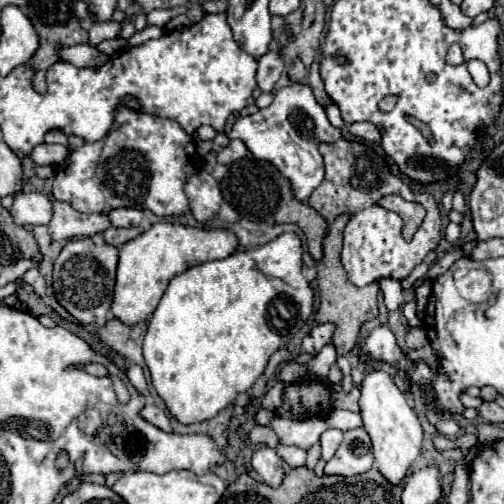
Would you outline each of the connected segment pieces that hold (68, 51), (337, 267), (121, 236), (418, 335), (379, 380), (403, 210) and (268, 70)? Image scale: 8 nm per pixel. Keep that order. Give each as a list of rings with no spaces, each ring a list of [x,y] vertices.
[[[74,44],[70,48],[60,48],[58,56],[60,56],[60,60],[70,62],[70,64],[74,64],[78,68],[102,66],[108,60],[108,56],[104,56],[94,46],[88,46],[88,44]]]
[[[342,214],[342,216],[336,216],[336,220],[328,226],[328,232],[324,236],[324,258],[316,264],[318,266],[318,290],[320,290],[320,306],[316,310],[316,316],[314,316],[314,322],[322,324],[322,322],[330,322],[336,326],[334,330],[334,336],[332,336],[332,344],[336,348],[336,354],[338,356],[346,356],[354,344],[356,344],[356,338],[358,338],[358,330],[362,326],[362,322],[366,320],[372,320],[378,316],[378,306],[376,306],[376,294],[378,294],[378,284],[368,284],[368,286],[354,286],[348,276],[346,276],[346,270],[342,268],[342,262],[340,262],[340,250],[342,250],[342,230],[346,226],[346,222],[350,220],[348,214]]]
[[[114,226],[106,228],[106,232],[102,232],[104,242],[106,242],[106,244],[112,244],[112,246],[116,246],[116,248],[120,248],[120,246],[126,244],[128,240],[136,238],[138,234],[140,234],[140,228],[114,228]]]
[[[420,328],[420,330],[410,330],[406,344],[408,344],[408,348],[422,348],[424,344],[428,344],[428,338],[426,338],[426,334],[424,334],[424,328]]]
[[[370,368],[360,384],[360,392],[360,416],[372,440],[376,466],[392,484],[398,484],[420,454],[422,426],[418,422],[418,416],[414,408],[408,406],[402,390],[396,386],[390,372],[386,372],[384,368]]]
[[[386,196],[380,200],[380,204],[384,204],[388,210],[396,212],[402,220],[404,220],[404,238],[410,240],[414,236],[414,232],[418,230],[418,226],[422,224],[426,212],[418,202],[408,202],[400,196]]]
[[[270,48],[264,56],[258,58],[258,72],[256,82],[262,92],[272,92],[274,84],[278,82],[280,74],[284,70],[284,60],[278,48]]]

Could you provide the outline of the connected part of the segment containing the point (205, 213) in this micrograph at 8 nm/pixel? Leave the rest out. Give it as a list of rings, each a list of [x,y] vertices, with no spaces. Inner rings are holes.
[[[200,170],[188,180],[186,196],[190,200],[192,214],[198,222],[206,224],[208,220],[216,218],[222,204],[222,194],[220,194],[218,182],[208,172]]]

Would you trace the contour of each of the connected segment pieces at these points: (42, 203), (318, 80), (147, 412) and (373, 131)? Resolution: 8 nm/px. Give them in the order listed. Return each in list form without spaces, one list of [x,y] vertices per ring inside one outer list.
[[[16,192],[14,194],[14,206],[12,216],[22,226],[34,226],[34,224],[48,224],[52,216],[52,202],[44,194],[26,194]]]
[[[314,61],[309,70],[309,85],[316,100],[324,107],[330,104],[330,100],[324,90],[324,82],[320,75],[319,63]]]
[[[146,404],[146,406],[140,410],[140,416],[142,416],[144,420],[148,420],[150,424],[158,426],[160,430],[164,430],[164,432],[172,432],[168,416],[166,416],[164,410],[160,410],[158,406],[154,406],[154,404]]]
[[[356,122],[350,126],[350,132],[356,136],[356,138],[362,138],[362,140],[370,140],[370,142],[378,142],[382,138],[382,132],[378,130],[376,124],[372,122]]]

